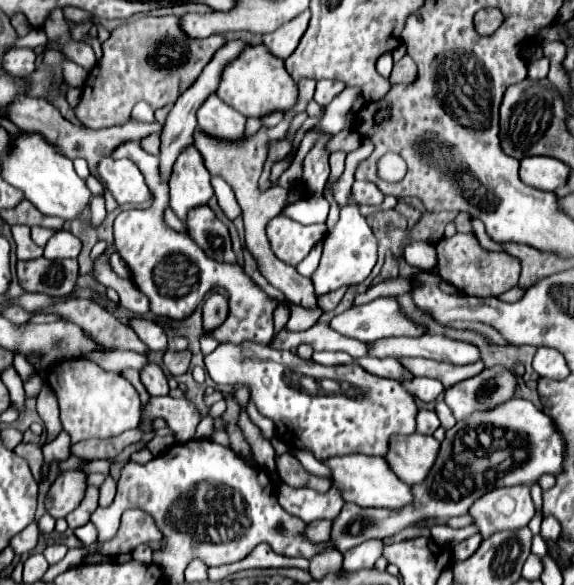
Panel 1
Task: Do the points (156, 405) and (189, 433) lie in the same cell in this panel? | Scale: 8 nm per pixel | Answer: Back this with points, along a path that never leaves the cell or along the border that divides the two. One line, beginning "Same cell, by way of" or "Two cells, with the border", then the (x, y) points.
Same cell, by way of (162, 400)

